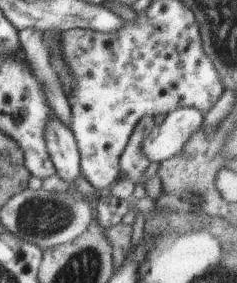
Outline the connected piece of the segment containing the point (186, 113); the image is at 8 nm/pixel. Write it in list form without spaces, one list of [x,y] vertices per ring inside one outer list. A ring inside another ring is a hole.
[[[179,108],[168,113],[166,119],[143,140],[142,154],[150,162],[159,164],[171,159],[201,129],[204,119],[204,114],[195,108]]]

